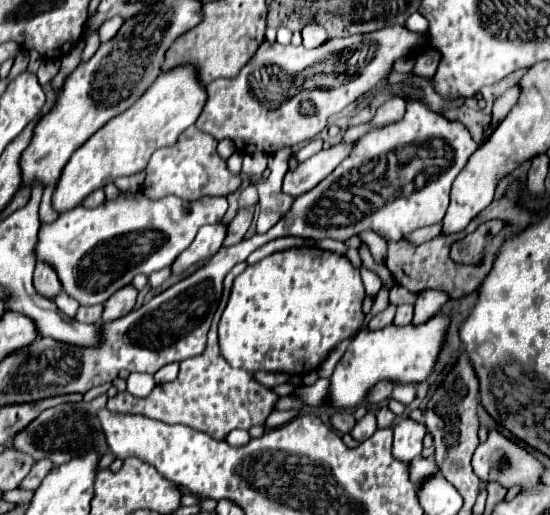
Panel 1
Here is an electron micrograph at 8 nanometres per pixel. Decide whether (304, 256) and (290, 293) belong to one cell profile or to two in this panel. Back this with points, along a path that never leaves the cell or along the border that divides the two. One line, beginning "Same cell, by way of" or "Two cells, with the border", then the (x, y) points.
Same cell, by way of (290, 268), (285, 289)

